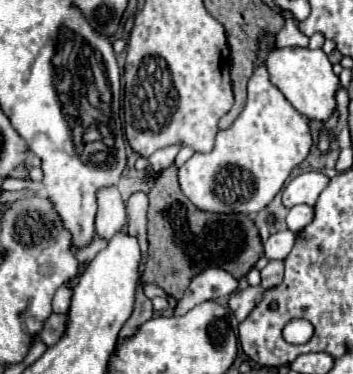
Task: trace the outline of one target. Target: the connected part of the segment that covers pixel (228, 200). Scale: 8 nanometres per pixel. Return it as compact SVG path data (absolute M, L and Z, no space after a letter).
M262 63L248 81L248 101L238 119L228 129L218 131L210 153L194 153L180 167L180 187L202 211L258 213L276 197L292 169L308 157L310 147L308 119L290 107L272 85L268 69Z

